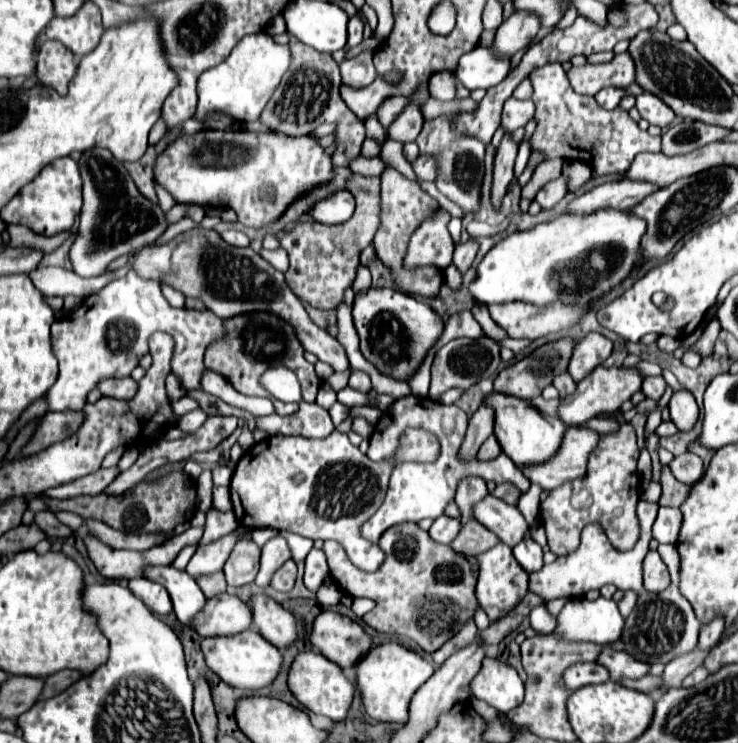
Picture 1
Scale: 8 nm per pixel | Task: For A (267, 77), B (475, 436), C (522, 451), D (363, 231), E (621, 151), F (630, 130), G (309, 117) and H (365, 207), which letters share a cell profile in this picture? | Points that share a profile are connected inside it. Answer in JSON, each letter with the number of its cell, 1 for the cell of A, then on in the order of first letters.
{"A":1,"B":2,"C":3,"D":4,"E":5,"F":5,"G":6,"H":4}

